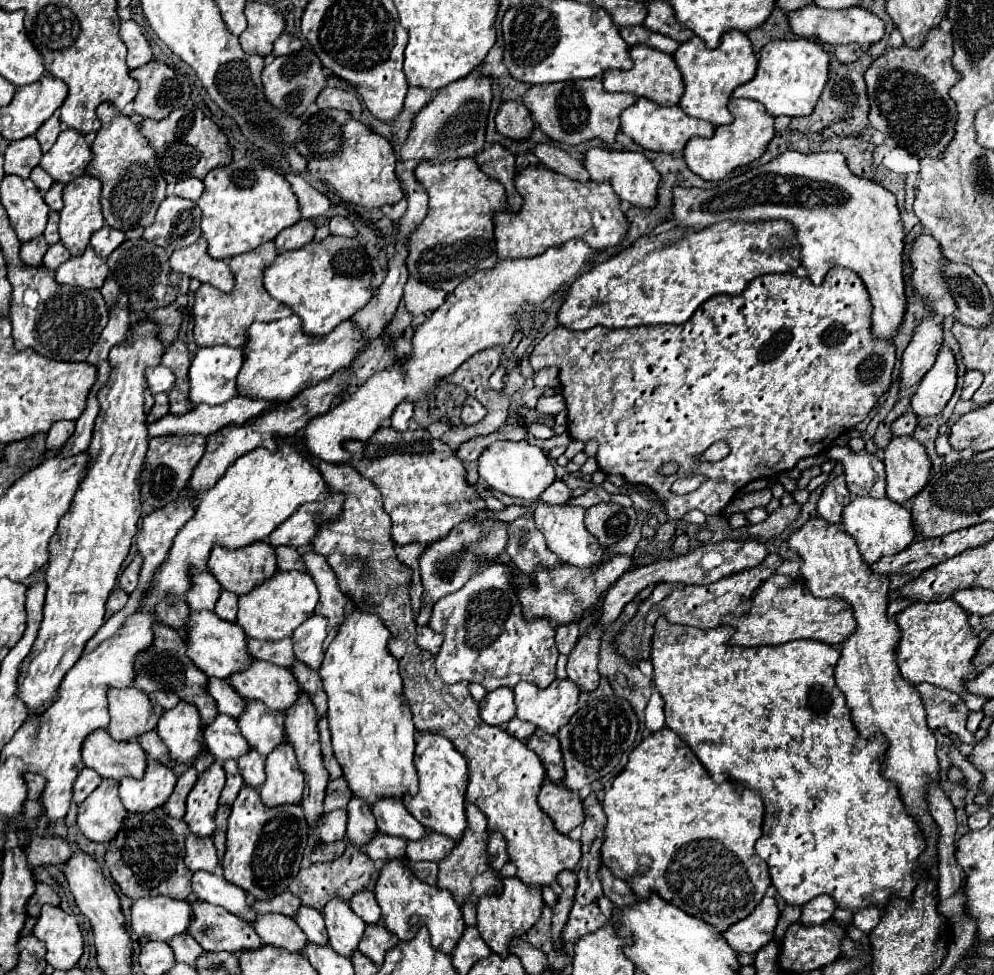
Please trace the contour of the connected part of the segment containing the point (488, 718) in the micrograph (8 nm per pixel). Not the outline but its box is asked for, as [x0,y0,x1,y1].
[480,688,516,726]

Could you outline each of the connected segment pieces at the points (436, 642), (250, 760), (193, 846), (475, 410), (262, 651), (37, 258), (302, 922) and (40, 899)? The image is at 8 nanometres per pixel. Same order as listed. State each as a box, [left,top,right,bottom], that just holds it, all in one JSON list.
[[416,626,442,656],[238,750,266,788],[186,834,218,872],[462,396,486,426],[248,640,294,668],[20,236,48,266],[294,906,328,946],[26,884,60,918]]

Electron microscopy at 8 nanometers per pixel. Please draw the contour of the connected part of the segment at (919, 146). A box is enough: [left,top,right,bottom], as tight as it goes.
[864,30,960,158]

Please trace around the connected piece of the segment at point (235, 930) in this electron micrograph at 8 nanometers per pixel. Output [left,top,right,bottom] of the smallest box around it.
[188,900,262,952]

